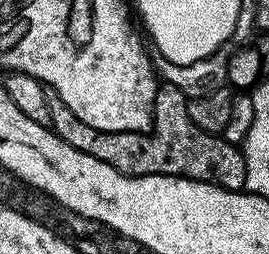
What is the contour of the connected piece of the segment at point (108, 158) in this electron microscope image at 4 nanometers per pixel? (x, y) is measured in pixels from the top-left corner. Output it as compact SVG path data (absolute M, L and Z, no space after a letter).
M165 83L158 88L153 108L153 127L143 133L99 131L83 123L83 119L79 119L79 115L75 115L75 111L71 111L63 99L59 99L55 90L46 88L46 97L51 109L53 132L71 143L75 151L83 151L83 155L95 155L95 159L103 159L107 167L115 167L115 171L123 175L186 177L224 189L241 191L245 188L247 163L244 152L238 146L227 143L224 136L195 127L195 123L191 123L191 115L187 115L189 97L179 87Z

